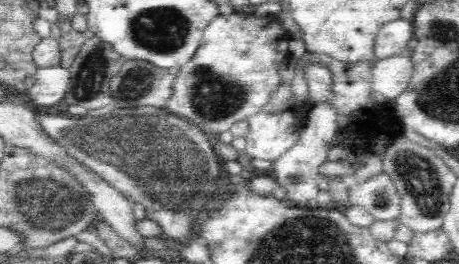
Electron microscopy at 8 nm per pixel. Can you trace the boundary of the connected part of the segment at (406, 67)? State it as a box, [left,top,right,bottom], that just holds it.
[372,54,414,99]

